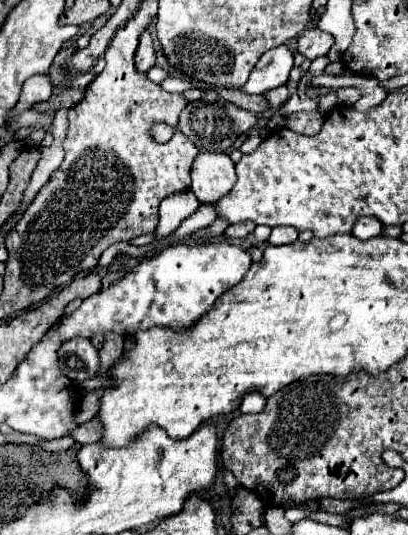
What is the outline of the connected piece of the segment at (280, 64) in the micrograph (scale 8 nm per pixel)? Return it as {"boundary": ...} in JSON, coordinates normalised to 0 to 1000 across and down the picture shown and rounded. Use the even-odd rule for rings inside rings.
{"boundary":[[[701,84],[662,92],[662,99],[647,99],[637,107],[632,121],[618,129],[593,170],[618,178],[618,174],[652,174],[662,166],[701,159],[716,121],[721,121],[721,103]]]}

